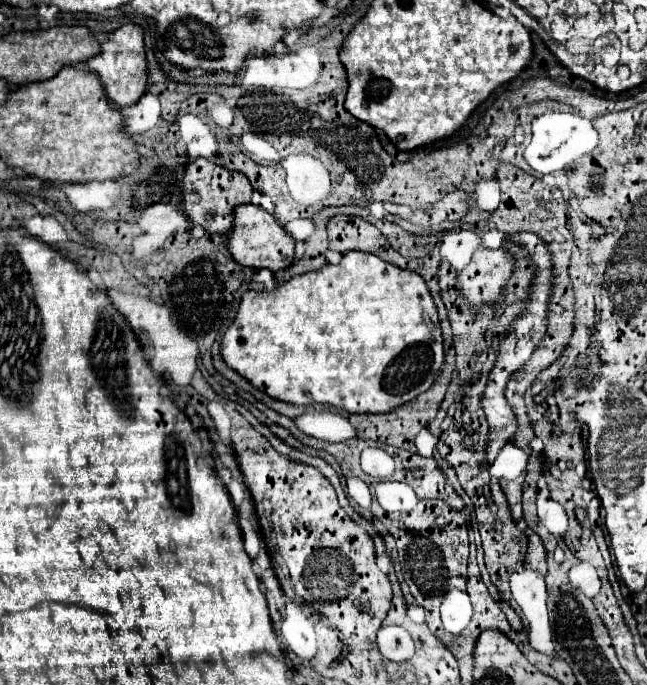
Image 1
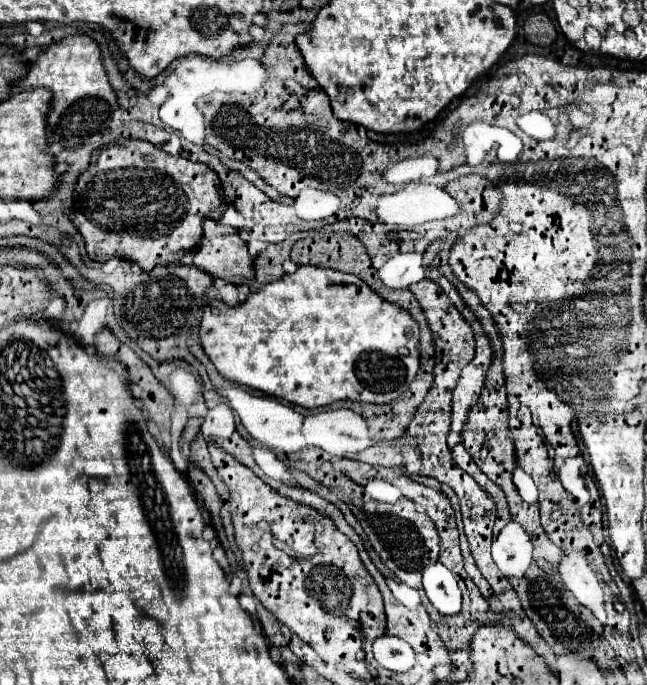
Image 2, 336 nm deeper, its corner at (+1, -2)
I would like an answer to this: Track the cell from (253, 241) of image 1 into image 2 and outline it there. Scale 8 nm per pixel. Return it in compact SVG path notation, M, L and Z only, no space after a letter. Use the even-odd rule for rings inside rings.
M207 218L203 222L203 238L201 244L195 252L195 260L193 264L197 268L203 268L205 272L209 272L215 278L223 278L225 282L231 284L243 284L255 278L255 266L253 266L253 256L247 250L247 244L241 240L239 230L231 228L231 226L223 226L211 218Z

